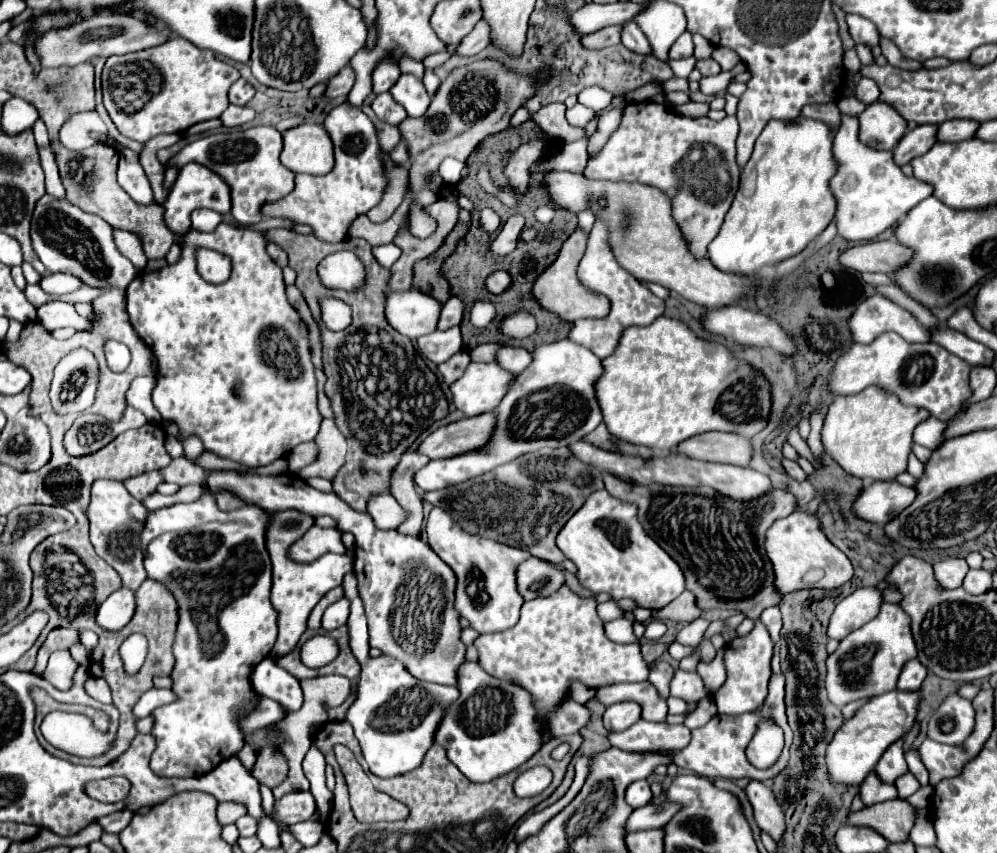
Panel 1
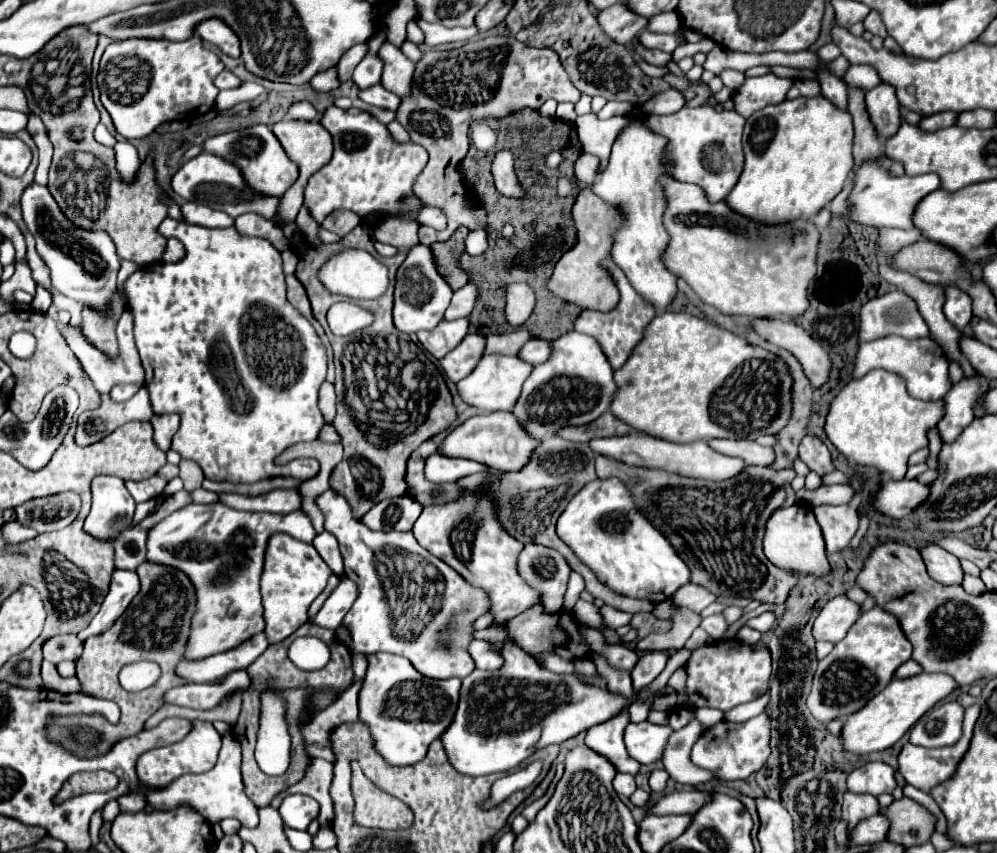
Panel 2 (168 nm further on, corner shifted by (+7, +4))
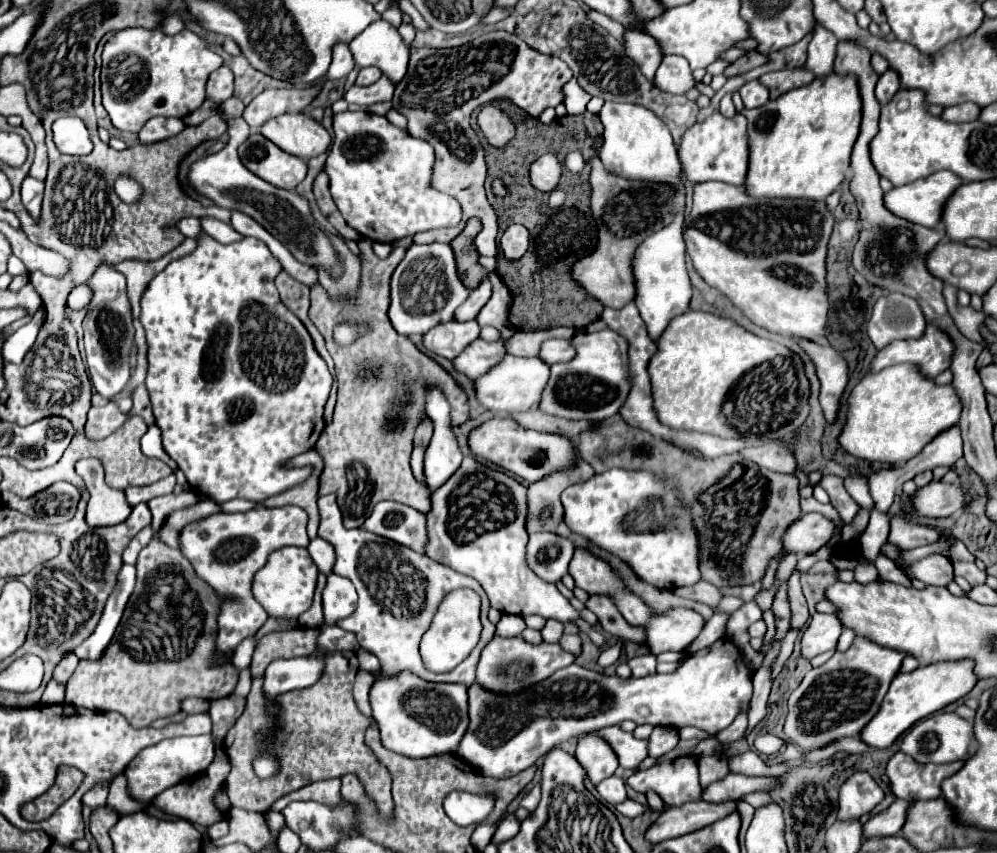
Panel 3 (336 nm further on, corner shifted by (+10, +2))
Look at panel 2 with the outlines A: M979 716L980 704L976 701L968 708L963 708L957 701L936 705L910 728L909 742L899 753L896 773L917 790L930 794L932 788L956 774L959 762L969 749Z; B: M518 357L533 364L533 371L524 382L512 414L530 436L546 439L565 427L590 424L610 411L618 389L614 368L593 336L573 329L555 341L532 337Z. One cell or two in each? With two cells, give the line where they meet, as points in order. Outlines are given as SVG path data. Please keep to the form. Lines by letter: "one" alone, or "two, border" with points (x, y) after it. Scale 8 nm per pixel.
A: two, border (964, 708), (961, 735), (952, 745), (930, 748), (909, 743)
B: two, border (551, 341), (550, 356), (533, 367)

